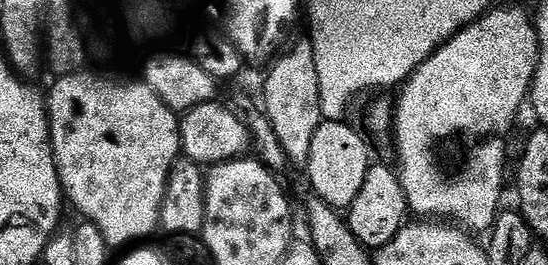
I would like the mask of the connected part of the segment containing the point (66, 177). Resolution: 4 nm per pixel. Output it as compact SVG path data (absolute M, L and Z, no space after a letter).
M79 73L76 75L67 75L65 77L59 78L57 80L58 84L55 85L54 88L51 89L50 95L47 94L45 96L46 101L46 116L49 119L50 123L50 144L52 145L52 149L54 150L54 164L58 166L58 179L62 182L62 193L63 196L68 200L69 206L70 203L75 207L76 210L82 214L81 218L85 220L85 222L91 223L100 231L102 236L104 237L104 241L106 242L107 247L111 249L117 249L117 247L126 247L129 248L131 245L129 243L134 243L137 239L146 239L150 234L155 230L156 232L160 227L160 220L162 217L162 202L164 201L164 193L166 192L166 182L168 181L168 177L172 173L172 169L174 168L174 164L179 162L180 156L182 155L182 133L180 130L180 119L179 116L170 108L168 105L164 105L164 101L160 101L160 97L156 97L156 93L152 93L152 89L147 87L145 82L138 81L138 83L113 83L110 79L89 79L86 76L86 73Z

